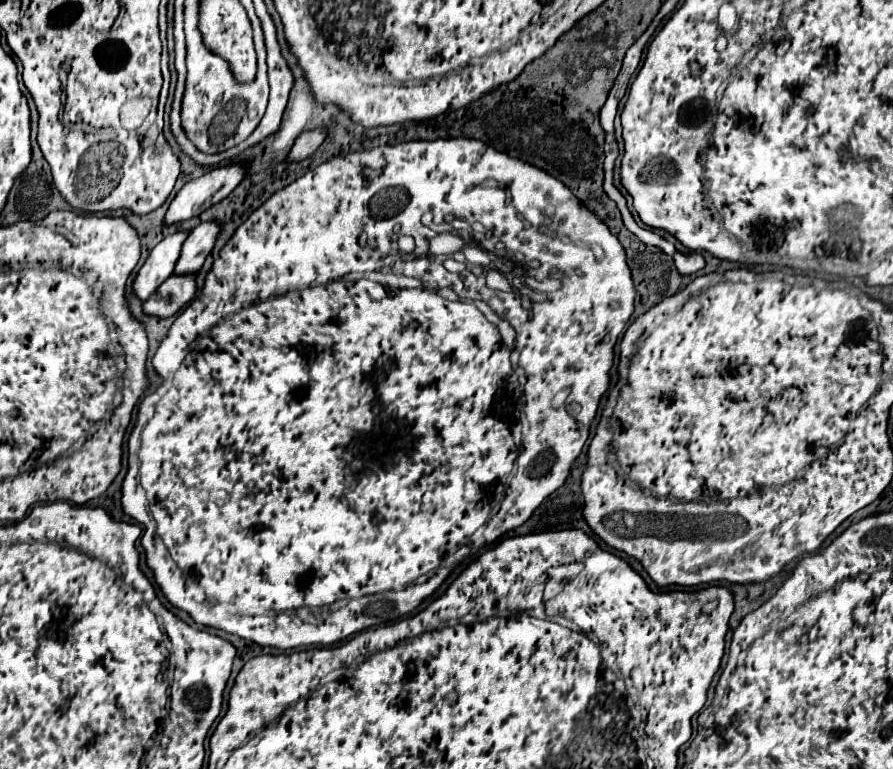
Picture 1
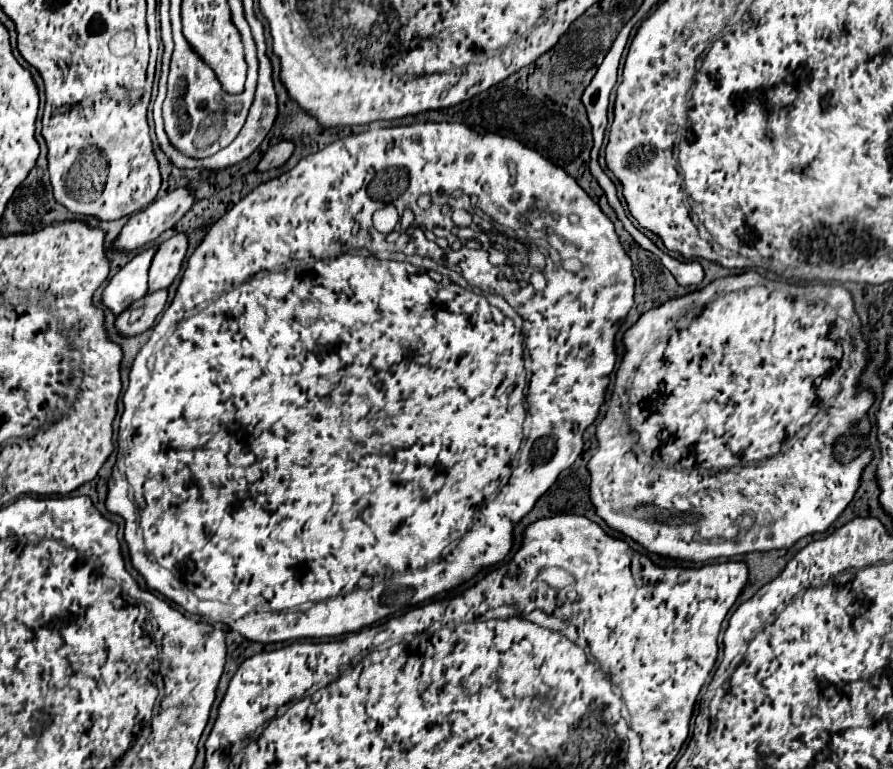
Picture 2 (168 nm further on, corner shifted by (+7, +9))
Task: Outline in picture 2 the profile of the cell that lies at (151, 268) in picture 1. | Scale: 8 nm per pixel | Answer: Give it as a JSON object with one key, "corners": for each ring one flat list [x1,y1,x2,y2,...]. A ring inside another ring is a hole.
{"corners":[[147,248,139,252,129,264,125,264,107,284,103,290,101,302,119,316,123,310,127,310,135,300,143,298,147,292,147,272,149,262,153,260,157,248]]}

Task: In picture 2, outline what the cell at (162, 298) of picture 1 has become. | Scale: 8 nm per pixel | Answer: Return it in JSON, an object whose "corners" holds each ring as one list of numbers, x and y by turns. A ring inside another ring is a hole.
{"corners":[[161,290,159,294,145,294,141,300,137,300,129,310,125,310,117,320,115,320,115,330,117,334,131,338,139,336,145,330,149,330,155,322,155,318,161,314,167,302,167,290]]}

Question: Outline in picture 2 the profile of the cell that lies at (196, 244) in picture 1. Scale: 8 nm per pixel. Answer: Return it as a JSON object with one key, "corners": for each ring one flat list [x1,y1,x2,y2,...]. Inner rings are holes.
{"corners":[[177,234,159,244,159,248,151,260,151,266,149,266,149,288,147,288,149,294,171,286,171,282,175,280,175,276,181,270,185,252,187,252,185,234]]}

